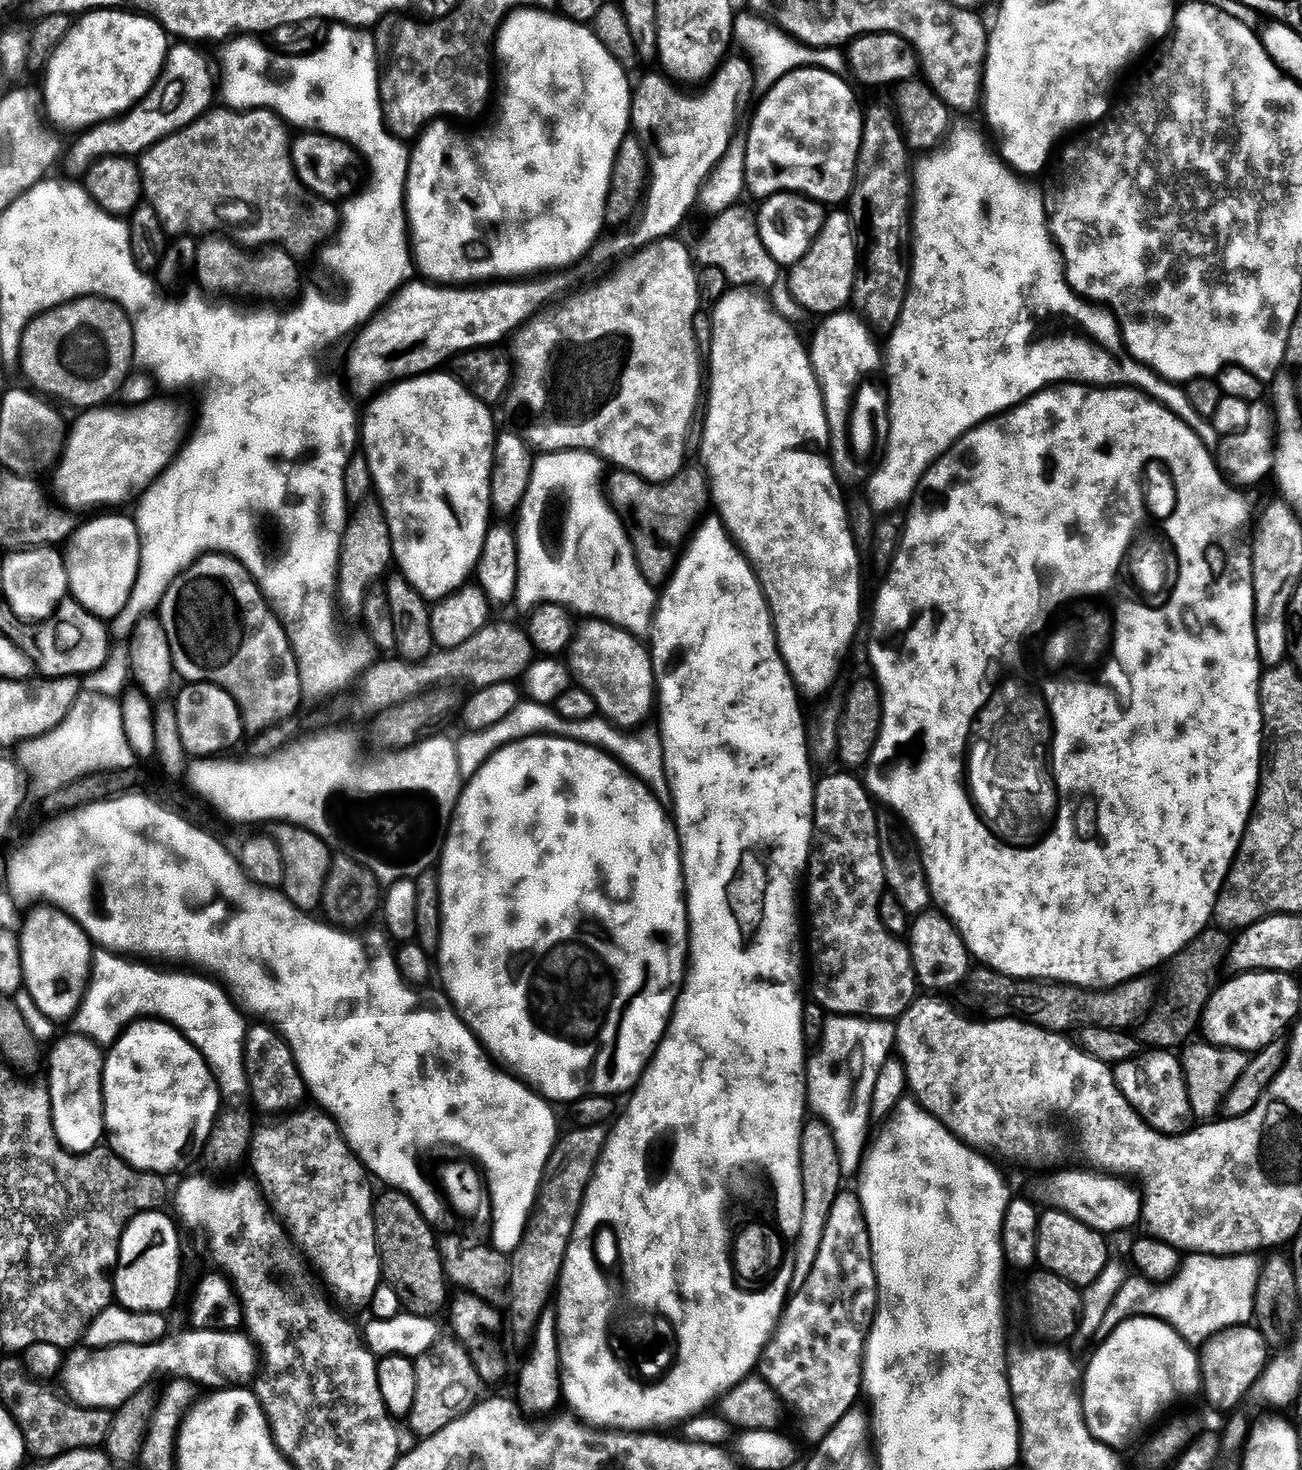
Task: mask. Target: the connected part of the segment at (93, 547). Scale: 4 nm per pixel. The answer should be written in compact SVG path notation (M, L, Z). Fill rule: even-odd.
M100 514L97 520L84 524L72 536L68 548L63 553L64 562L86 560L88 556L98 556L90 562L100 562L94 566L96 574L90 574L90 592L70 592L71 599L77 600L88 612L99 616L101 620L110 622L123 610L130 594L134 590L134 582L140 573L140 532L136 529L136 521L131 515L112 516L116 514ZM106 550L106 558L102 552Z

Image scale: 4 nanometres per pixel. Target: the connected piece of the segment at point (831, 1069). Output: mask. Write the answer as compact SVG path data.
M835 1014L829 1015L825 1022L824 1038L820 1041L818 1047L815 1049L816 1057L813 1055L808 1061L808 1099L810 1101L810 1108L819 1119L823 1120L825 1124L831 1128L836 1145L840 1151L840 1168L844 1171L845 1177L855 1177L859 1173L866 1155L866 1145L870 1140L870 1132L868 1136L868 1120L872 1116L871 1100L874 1098L875 1083L878 1082L879 1071L882 1070L883 1063L888 1057L893 1055L896 1048L896 1024L886 1021L877 1020L875 1018L865 1018L862 1016L838 1016Z

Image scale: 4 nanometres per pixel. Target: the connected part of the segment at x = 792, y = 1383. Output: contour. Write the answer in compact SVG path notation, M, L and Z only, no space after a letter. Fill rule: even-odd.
M841 1190L834 1198L834 1210L830 1210L830 1222L826 1222L826 1234L822 1234L822 1246L806 1286L800 1292L792 1292L784 1306L784 1313L776 1326L772 1341L760 1355L758 1372L762 1379L779 1394L789 1409L804 1419L804 1428L815 1438L823 1438L828 1431L850 1411L857 1407L856 1399L862 1396L864 1379L864 1346L868 1343L868 1331L876 1316L876 1271L872 1261L872 1247L868 1223L862 1210L862 1202L855 1191Z

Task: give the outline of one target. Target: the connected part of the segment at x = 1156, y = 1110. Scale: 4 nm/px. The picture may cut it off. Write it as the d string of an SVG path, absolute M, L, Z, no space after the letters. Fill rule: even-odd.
M1148 1050L1137 1055L1135 1060L1115 1065L1114 1071L1116 1085L1122 1090L1126 1102L1130 1102L1130 1106L1134 1106L1137 1114L1154 1130L1164 1136L1181 1136L1193 1127L1190 1094L1186 1090L1180 1057L1175 1051Z

